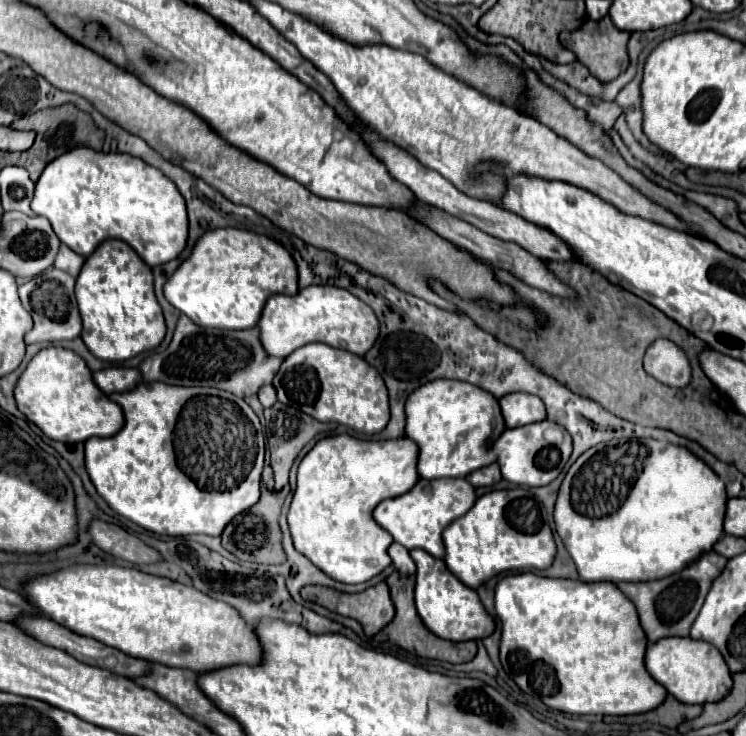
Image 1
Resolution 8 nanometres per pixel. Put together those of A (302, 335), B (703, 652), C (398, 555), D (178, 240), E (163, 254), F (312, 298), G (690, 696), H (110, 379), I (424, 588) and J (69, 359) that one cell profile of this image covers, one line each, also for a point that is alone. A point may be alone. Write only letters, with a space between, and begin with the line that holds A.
A F
B G
C
D E
H
I
J

